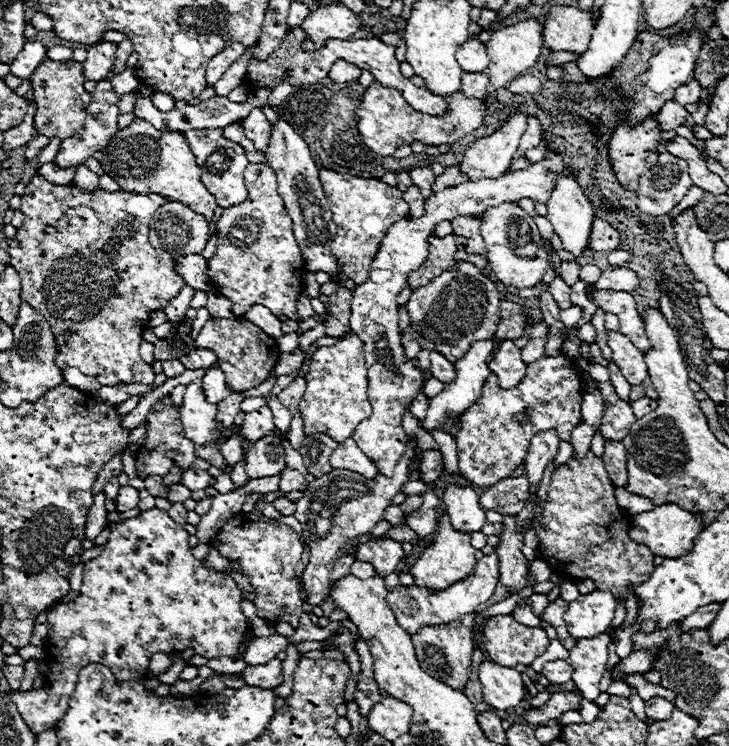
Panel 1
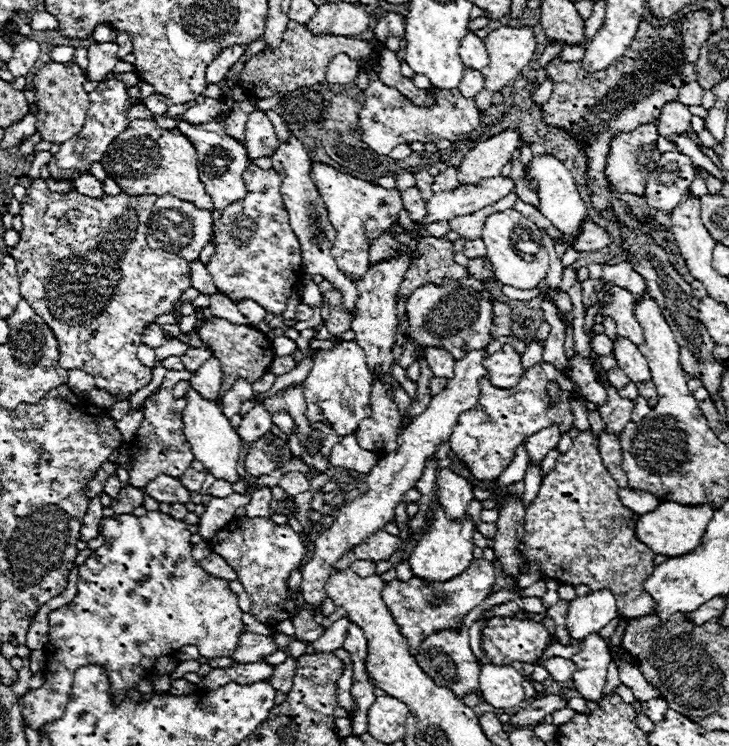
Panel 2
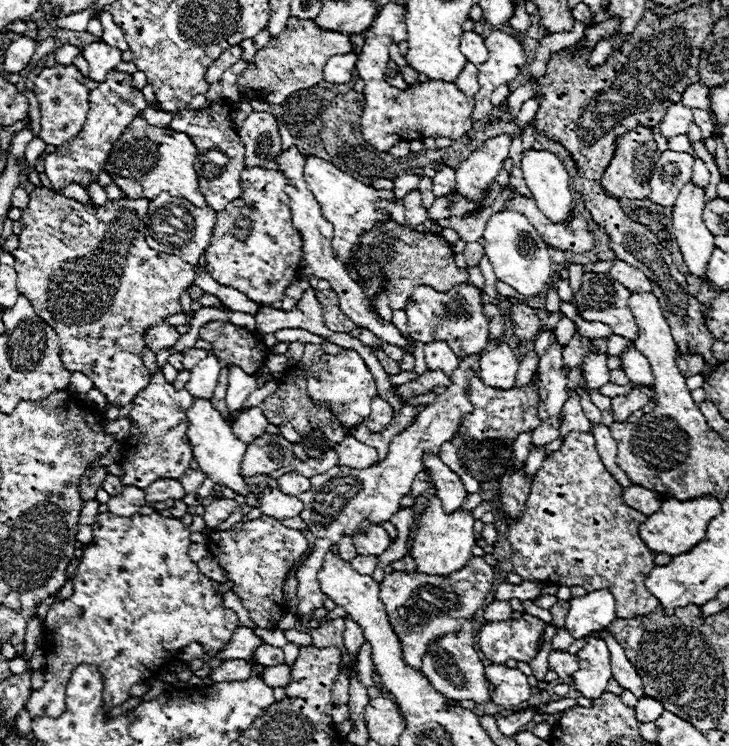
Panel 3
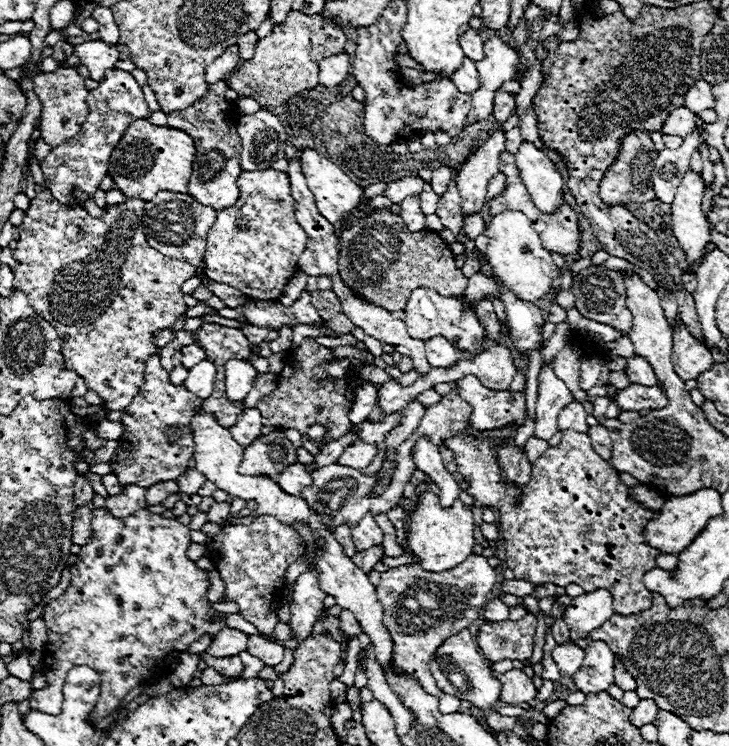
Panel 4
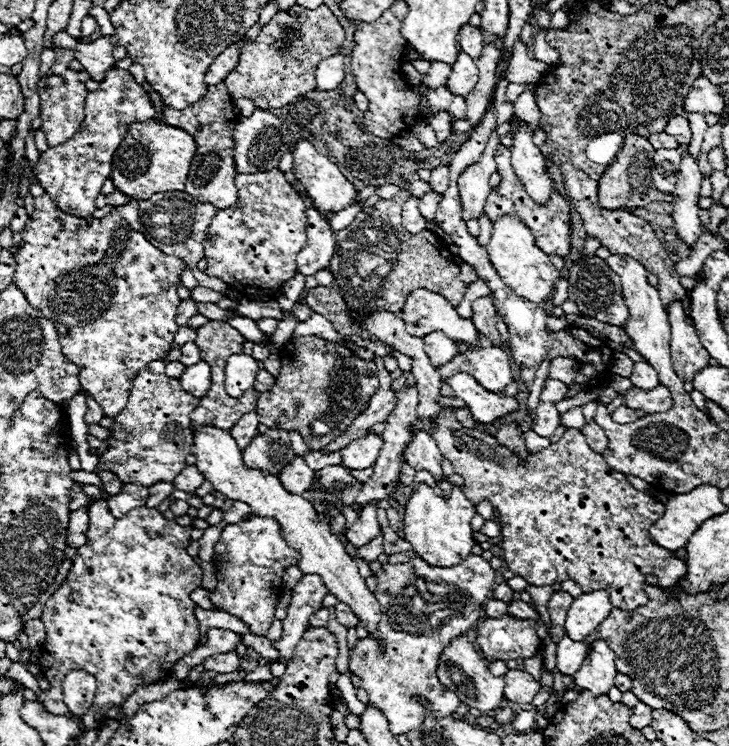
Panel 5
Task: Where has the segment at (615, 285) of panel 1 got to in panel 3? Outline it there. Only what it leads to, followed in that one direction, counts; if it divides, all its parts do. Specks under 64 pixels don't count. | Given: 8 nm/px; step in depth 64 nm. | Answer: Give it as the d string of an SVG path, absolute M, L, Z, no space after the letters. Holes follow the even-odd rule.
M621 260L615 261L608 274L612 280L618 280L631 292L650 292L652 290L652 282L644 272Z

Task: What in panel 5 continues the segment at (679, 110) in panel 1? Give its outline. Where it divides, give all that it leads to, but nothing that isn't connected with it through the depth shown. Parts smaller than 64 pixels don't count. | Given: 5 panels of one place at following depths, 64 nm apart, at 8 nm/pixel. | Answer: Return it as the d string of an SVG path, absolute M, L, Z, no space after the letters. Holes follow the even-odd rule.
M684 110L678 116L672 116L672 120L668 120L664 132L670 134L670 136L676 136L676 140L680 144L690 142L692 140L692 132L690 132L690 122L688 122L688 112Z

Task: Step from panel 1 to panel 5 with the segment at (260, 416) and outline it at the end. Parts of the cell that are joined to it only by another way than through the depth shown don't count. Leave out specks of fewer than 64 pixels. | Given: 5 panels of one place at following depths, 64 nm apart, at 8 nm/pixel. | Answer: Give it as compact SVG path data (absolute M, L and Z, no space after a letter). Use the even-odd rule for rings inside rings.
M248 412L248 414L244 414L238 422L236 422L236 426L232 426L230 428L230 432L232 432L232 438L236 440L236 444L240 446L240 448L246 448L248 444L250 444L250 440L254 440L256 438L256 434L258 434L258 414L256 412Z

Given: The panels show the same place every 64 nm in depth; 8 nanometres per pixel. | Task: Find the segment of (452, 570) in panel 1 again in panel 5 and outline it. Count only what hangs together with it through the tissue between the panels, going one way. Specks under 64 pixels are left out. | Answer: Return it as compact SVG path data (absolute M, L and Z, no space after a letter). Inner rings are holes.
M418 484L404 512L404 540L412 544L414 552L426 564L432 564L438 568L456 566L460 560L470 556L470 550L474 546L472 524L470 524L474 514L476 514L476 508L464 496L462 488L454 486L450 500L444 500L442 496L436 496L428 484Z

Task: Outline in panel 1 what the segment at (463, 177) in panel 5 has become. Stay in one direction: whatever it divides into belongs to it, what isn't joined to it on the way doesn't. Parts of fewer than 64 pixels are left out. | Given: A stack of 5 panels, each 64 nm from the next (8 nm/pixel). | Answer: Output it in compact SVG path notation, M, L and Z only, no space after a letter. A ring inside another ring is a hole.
M512 112L512 116L490 136L474 140L464 152L460 170L470 176L470 180L482 178L500 178L512 164L512 158L518 150L520 136L528 128L528 116L522 112ZM500 164L508 164L500 170Z

